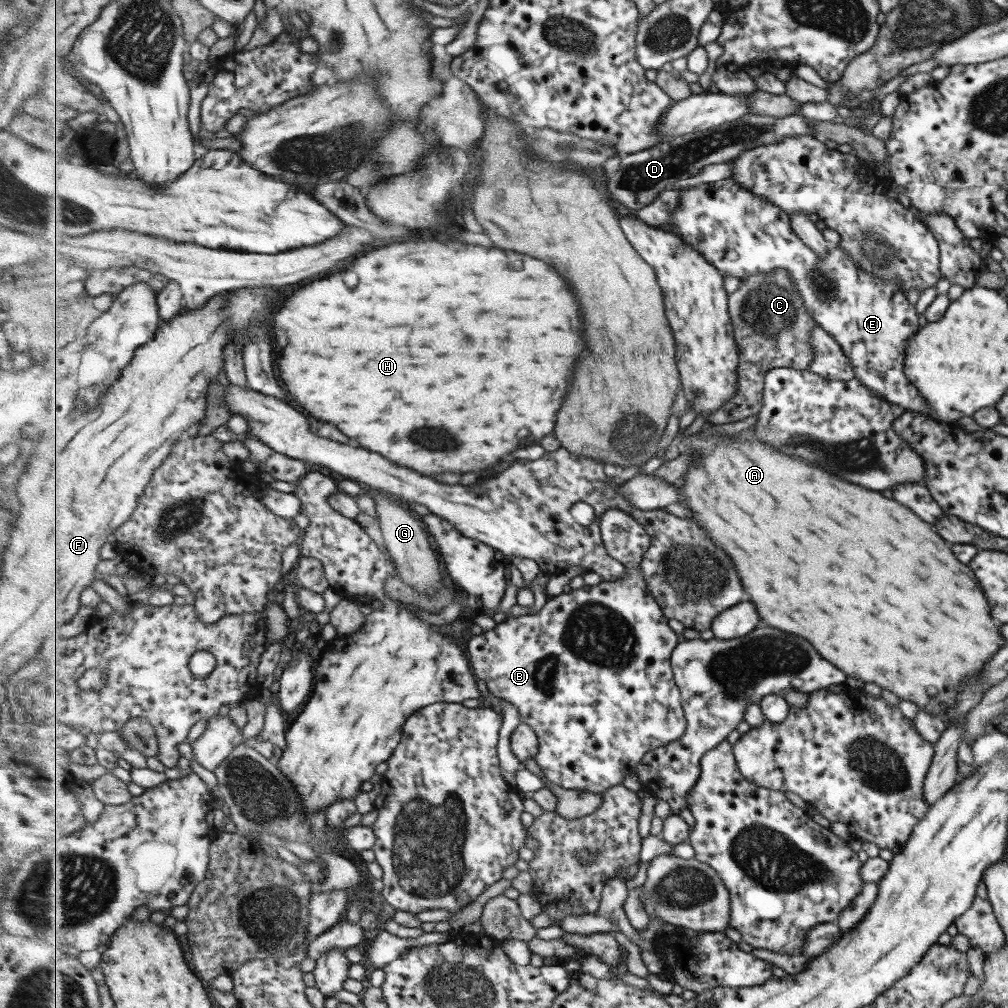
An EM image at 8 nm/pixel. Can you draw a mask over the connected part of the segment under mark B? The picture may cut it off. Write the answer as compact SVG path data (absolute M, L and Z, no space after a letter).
M612 508L603 513L601 530L605 549L609 556L621 562L629 571L619 581L605 580L595 587L586 585L568 594L561 593L550 598L537 614L526 614L517 618L509 618L498 624L494 629L481 635L466 639L465 646L469 649L469 662L473 665L473 672L478 679L486 681L487 689L500 700L507 700L519 709L523 723L529 724L539 737L539 754L535 756L536 764L547 775L551 782L569 790L589 790L595 794L603 794L609 788L623 782L629 774L636 772L637 765L649 751L679 740L687 731L688 720L683 708L683 697L680 686L676 684L676 677L672 665L672 654L680 643L677 632L669 626L669 618L665 617L660 602L648 588L647 582L640 572L640 565L644 554L651 547L651 537L647 529L633 518L627 511Z

